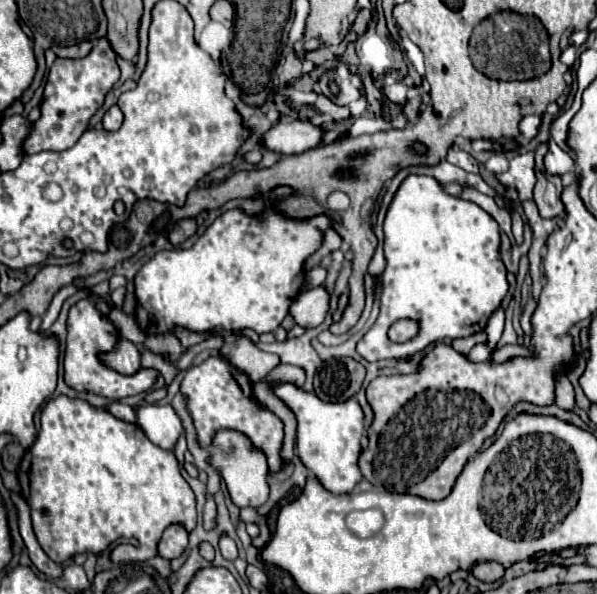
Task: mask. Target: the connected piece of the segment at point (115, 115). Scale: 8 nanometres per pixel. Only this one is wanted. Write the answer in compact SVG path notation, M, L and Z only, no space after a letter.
M113 105L103 117L103 127L107 131L117 131L121 127L121 123L123 123L123 113L121 113L121 109L117 105Z

